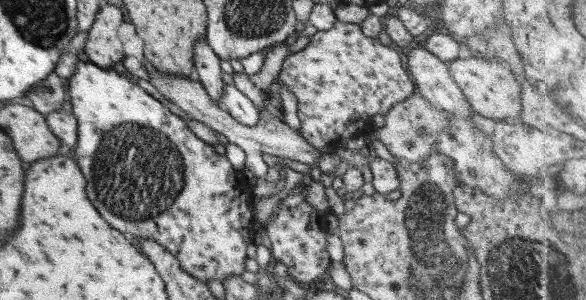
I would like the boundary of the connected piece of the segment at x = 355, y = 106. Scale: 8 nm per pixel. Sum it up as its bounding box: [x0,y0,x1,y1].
[278,20,415,150]

